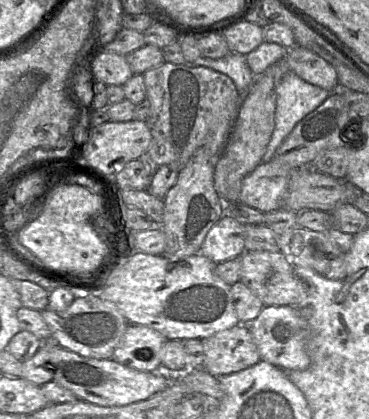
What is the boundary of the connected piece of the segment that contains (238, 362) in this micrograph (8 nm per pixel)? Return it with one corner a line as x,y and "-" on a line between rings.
238,325
201,340
205,352
203,369
215,377
240,372
261,361
247,325

